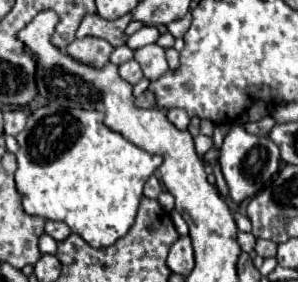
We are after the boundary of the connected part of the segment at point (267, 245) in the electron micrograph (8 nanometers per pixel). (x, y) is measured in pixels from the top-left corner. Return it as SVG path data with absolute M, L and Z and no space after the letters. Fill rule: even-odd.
M258 239L256 241L256 247L254 251L260 255L260 257L276 257L276 243L274 241L266 241L266 239Z

